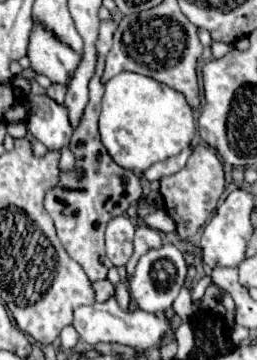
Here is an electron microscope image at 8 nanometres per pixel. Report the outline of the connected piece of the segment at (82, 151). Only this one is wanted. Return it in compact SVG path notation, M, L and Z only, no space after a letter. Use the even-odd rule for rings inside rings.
M113 20L101 22L99 28L99 64L95 70L95 76L89 82L89 104L83 112L83 118L79 126L75 128L71 140L69 140L69 150L75 156L75 168L67 172L59 172L59 182L57 186L49 188L45 194L45 210L55 222L57 236L61 238L63 248L67 254L85 270L87 278L91 282L99 282L107 278L109 268L113 268L111 260L105 254L105 226L109 220L127 214L127 208L131 204L137 204L143 198L143 188L141 180L135 172L121 168L105 150L105 146L99 140L99 130L97 130L97 118L99 118L99 108L101 108L101 98L103 98L103 84L101 84L101 72L103 72L103 62L107 52L111 50L111 38L115 32L117 24ZM77 170L83 172L83 178L77 178Z

